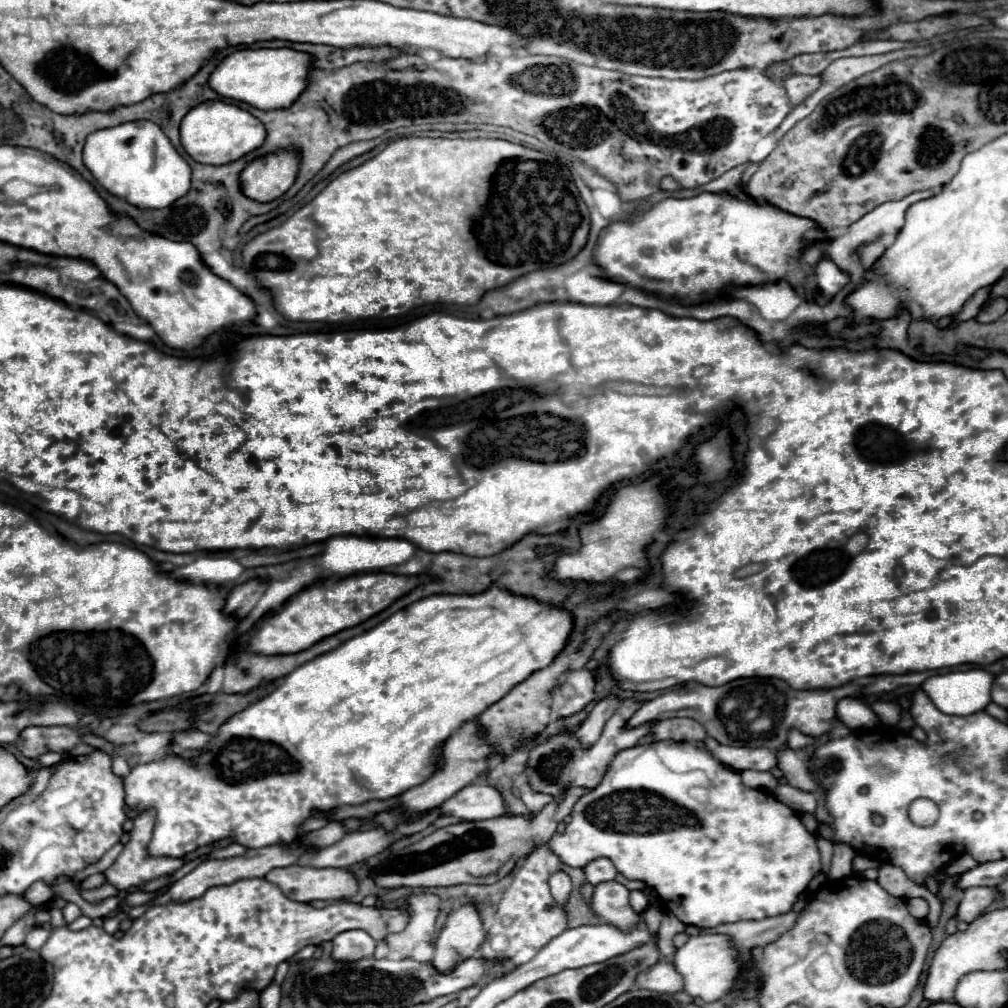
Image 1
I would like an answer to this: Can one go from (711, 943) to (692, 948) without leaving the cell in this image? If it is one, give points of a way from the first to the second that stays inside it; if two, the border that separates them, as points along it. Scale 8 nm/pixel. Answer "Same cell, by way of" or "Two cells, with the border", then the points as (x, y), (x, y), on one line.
Same cell, by way of (703, 940)

